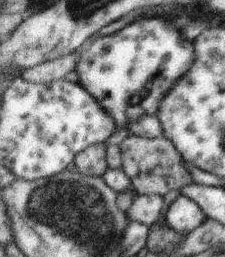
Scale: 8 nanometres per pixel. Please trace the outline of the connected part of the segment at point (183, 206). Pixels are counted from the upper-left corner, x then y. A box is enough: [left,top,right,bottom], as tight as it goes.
[165,194,208,234]

